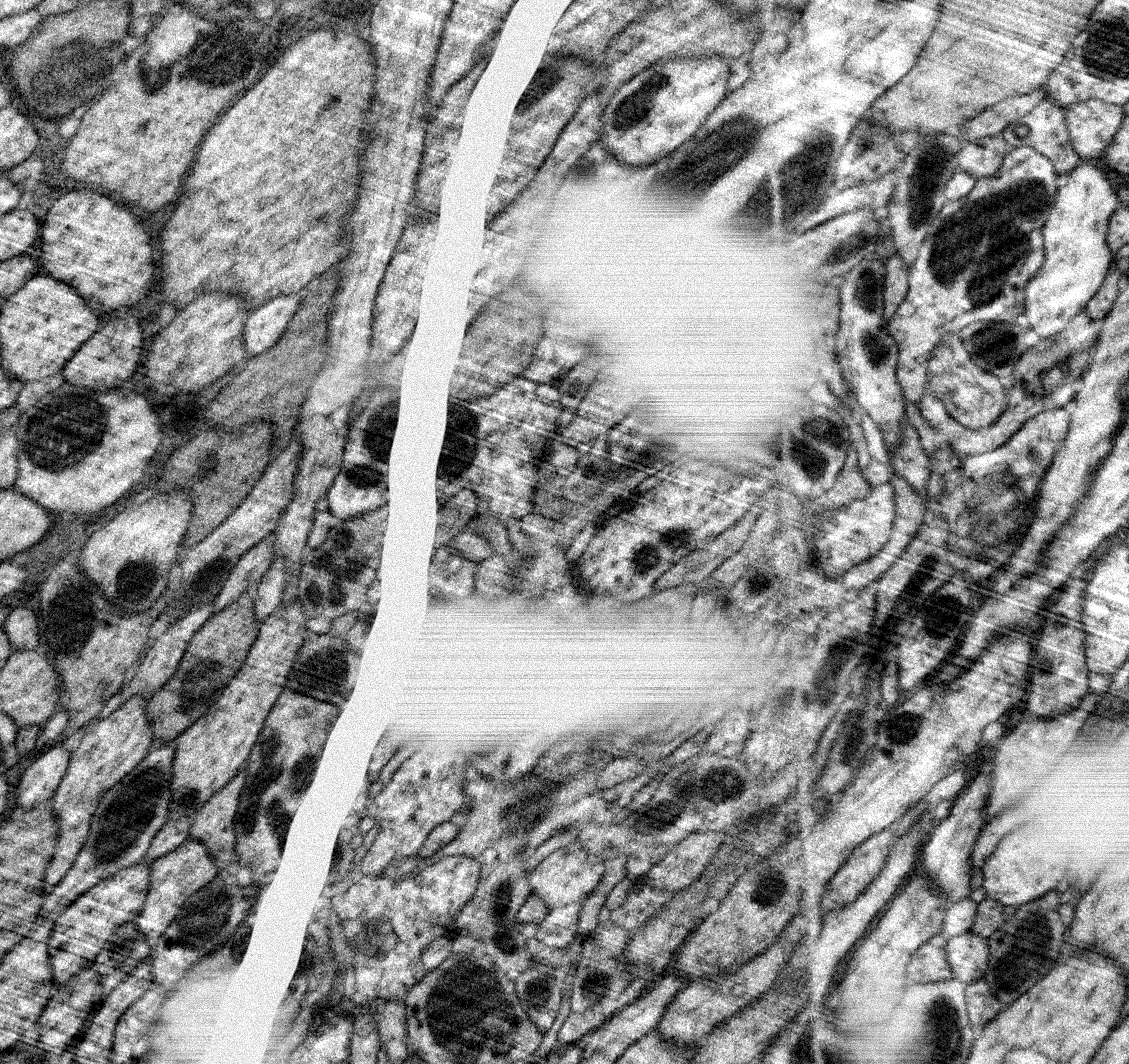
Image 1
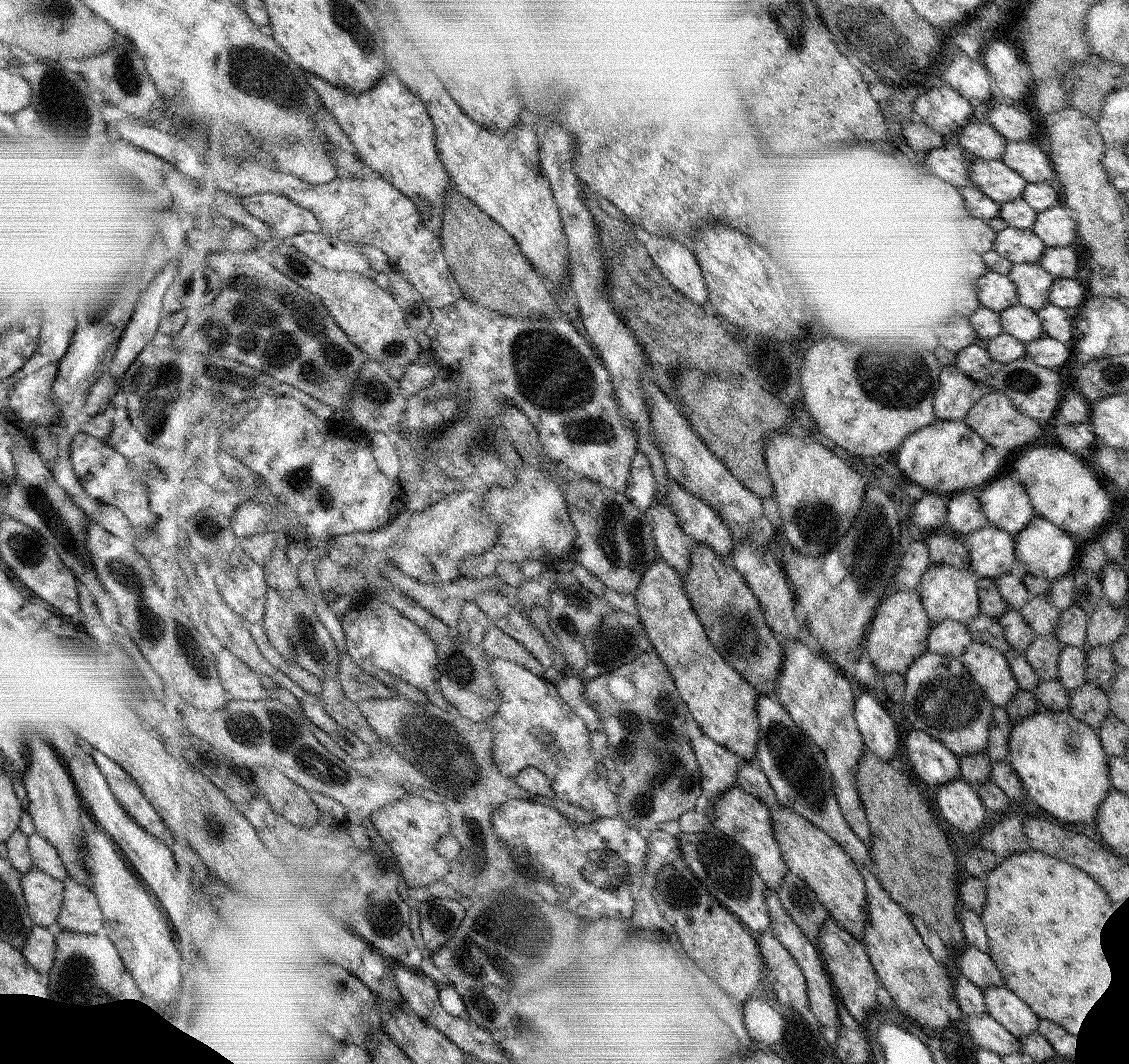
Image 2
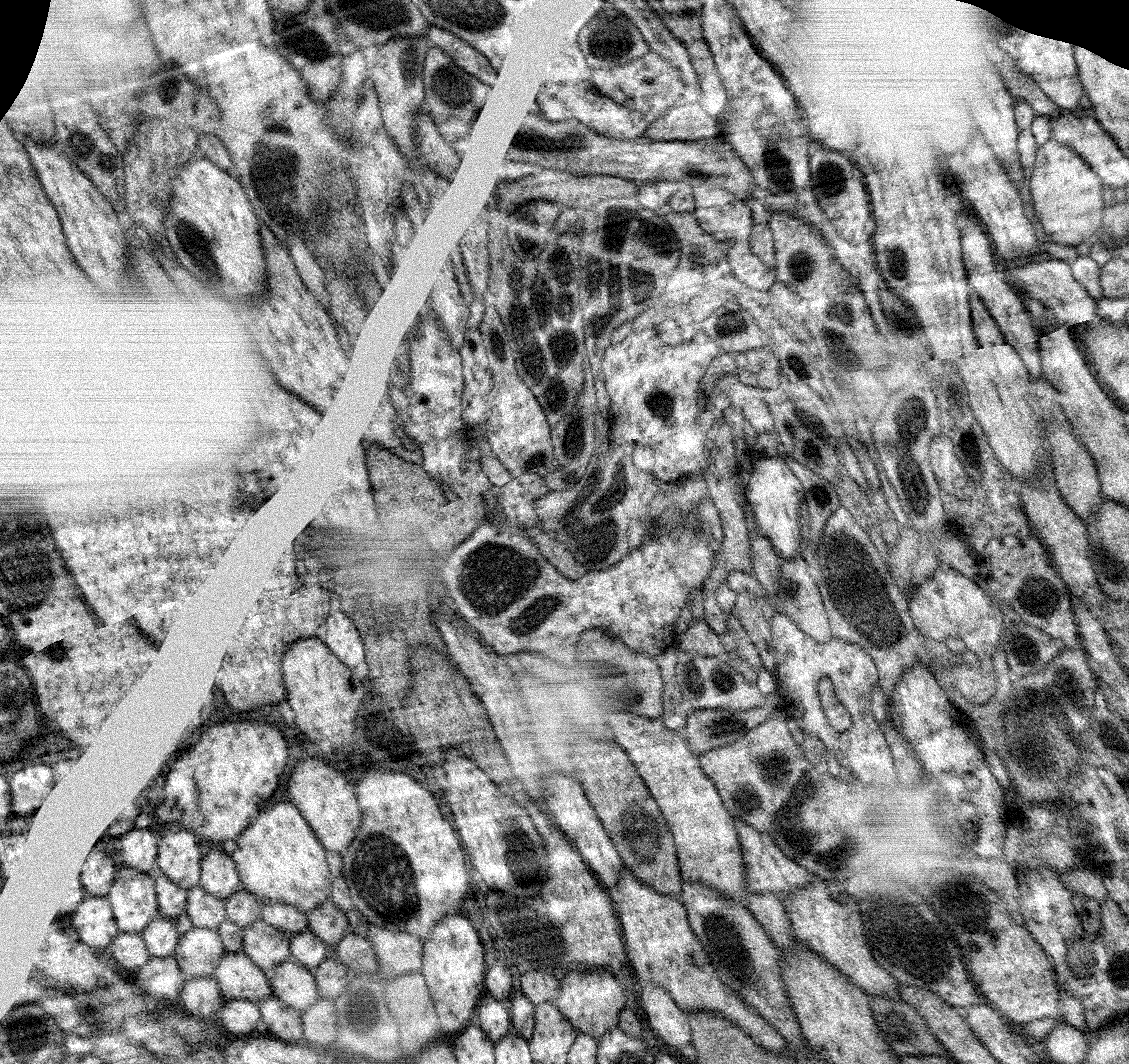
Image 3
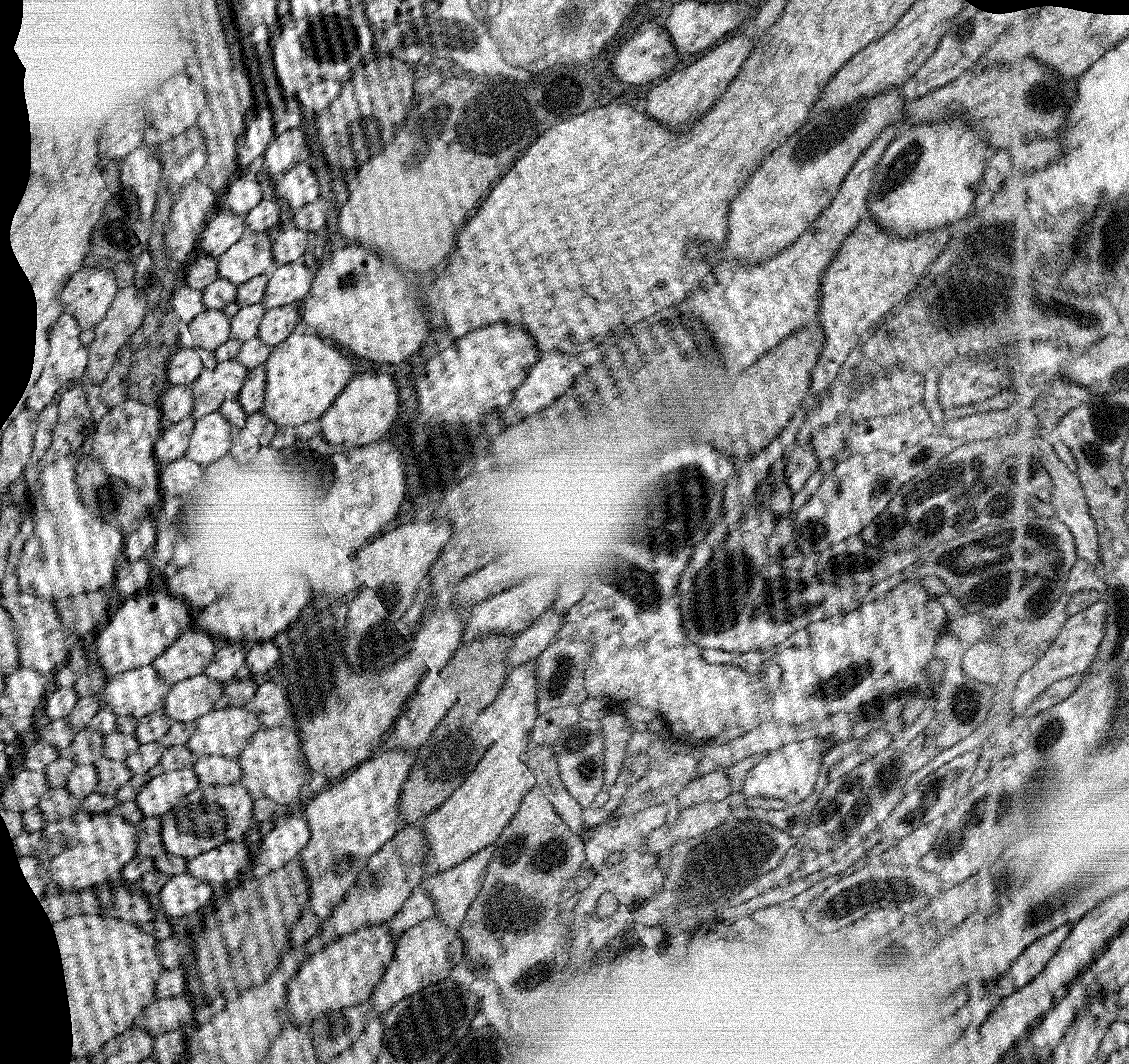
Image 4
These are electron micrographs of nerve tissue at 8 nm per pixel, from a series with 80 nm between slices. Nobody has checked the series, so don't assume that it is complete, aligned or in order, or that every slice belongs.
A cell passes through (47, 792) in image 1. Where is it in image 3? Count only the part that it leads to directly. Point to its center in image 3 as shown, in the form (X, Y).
(670, 1022)

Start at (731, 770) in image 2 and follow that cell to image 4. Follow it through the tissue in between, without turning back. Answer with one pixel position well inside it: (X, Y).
(455, 891)

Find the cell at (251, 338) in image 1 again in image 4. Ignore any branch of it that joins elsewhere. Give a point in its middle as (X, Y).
(558, 370)

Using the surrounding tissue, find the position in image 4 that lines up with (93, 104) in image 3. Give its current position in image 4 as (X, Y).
(1008, 31)

